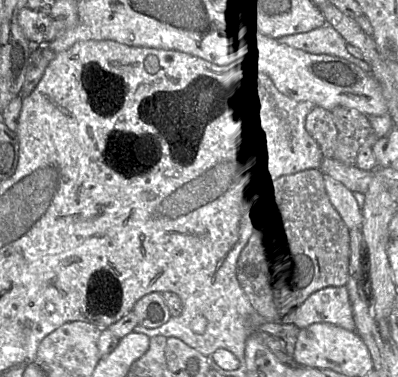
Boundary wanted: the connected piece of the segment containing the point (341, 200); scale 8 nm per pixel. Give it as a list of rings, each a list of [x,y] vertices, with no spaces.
[[[323,174],[323,178],[330,202],[348,229],[361,229],[363,223],[362,208],[359,207],[353,192],[328,175]]]

